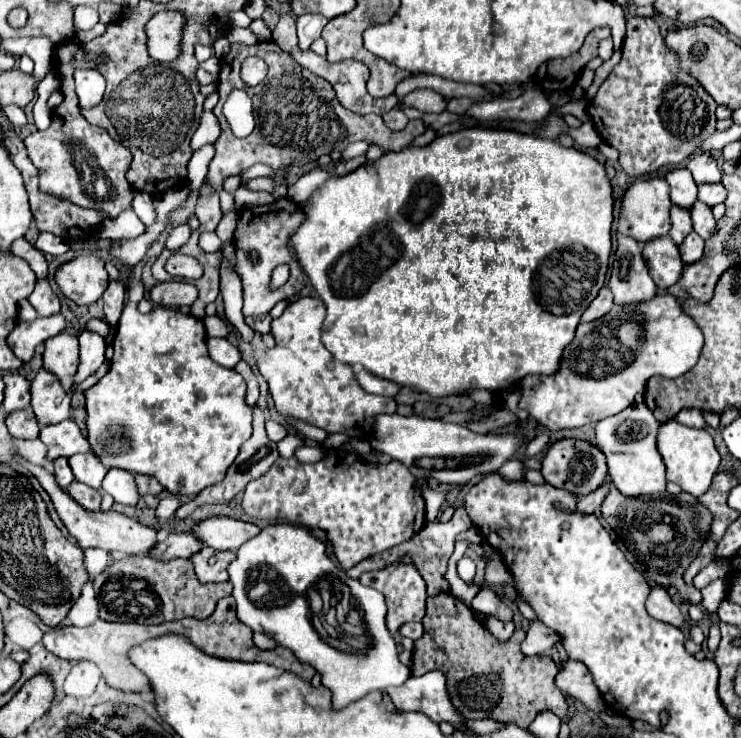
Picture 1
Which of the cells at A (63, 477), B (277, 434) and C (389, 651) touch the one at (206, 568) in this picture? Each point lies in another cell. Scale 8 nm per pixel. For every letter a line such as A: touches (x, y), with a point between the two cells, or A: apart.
A: apart
B: apart
C: touches (228, 565)

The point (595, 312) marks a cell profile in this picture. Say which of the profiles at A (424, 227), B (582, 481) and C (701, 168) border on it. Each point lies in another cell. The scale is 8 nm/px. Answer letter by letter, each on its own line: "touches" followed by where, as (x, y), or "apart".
A: touches (590, 303)
B: apart
C: apart

